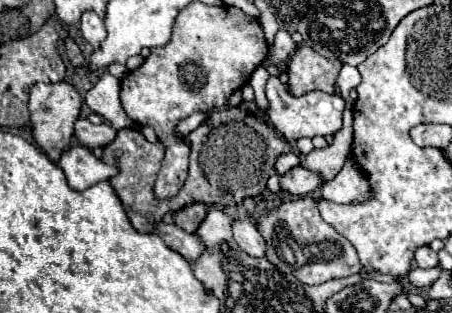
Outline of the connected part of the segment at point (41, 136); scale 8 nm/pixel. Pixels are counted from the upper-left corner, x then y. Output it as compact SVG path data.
M35 83L31 89L29 99L29 111L31 111L31 125L35 141L41 145L41 149L47 153L49 159L59 161L61 153L71 145L71 139L75 135L75 123L81 113L81 95L79 91L67 83Z

